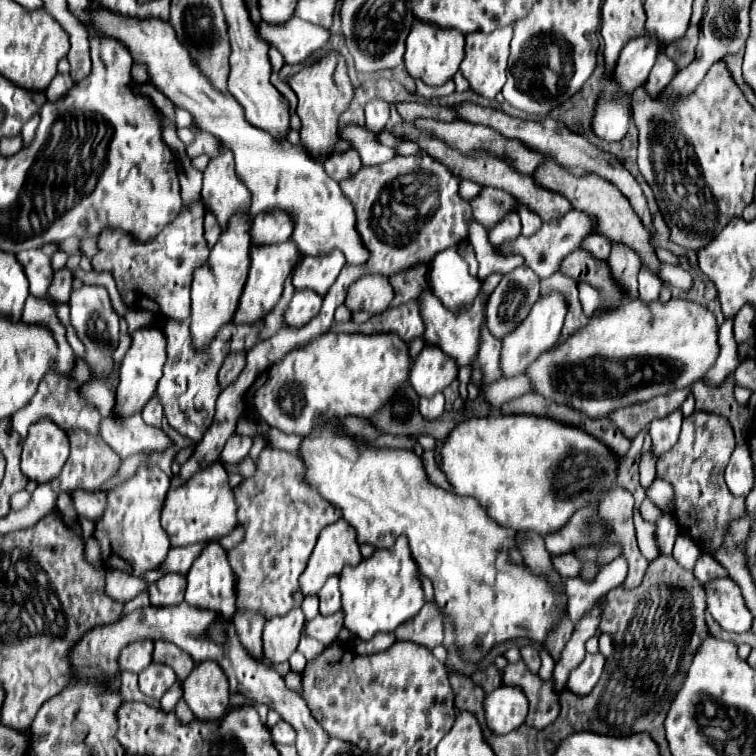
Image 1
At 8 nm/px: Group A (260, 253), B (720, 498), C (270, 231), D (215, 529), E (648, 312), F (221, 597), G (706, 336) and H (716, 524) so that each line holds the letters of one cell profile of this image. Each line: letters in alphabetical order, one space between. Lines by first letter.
A
B H
C
D
E G
F

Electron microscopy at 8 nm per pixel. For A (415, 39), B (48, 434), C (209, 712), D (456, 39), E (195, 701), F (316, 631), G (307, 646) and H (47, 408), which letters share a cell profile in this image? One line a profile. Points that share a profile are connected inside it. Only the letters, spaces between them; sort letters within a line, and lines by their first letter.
A D
B
C E
F
G
H

